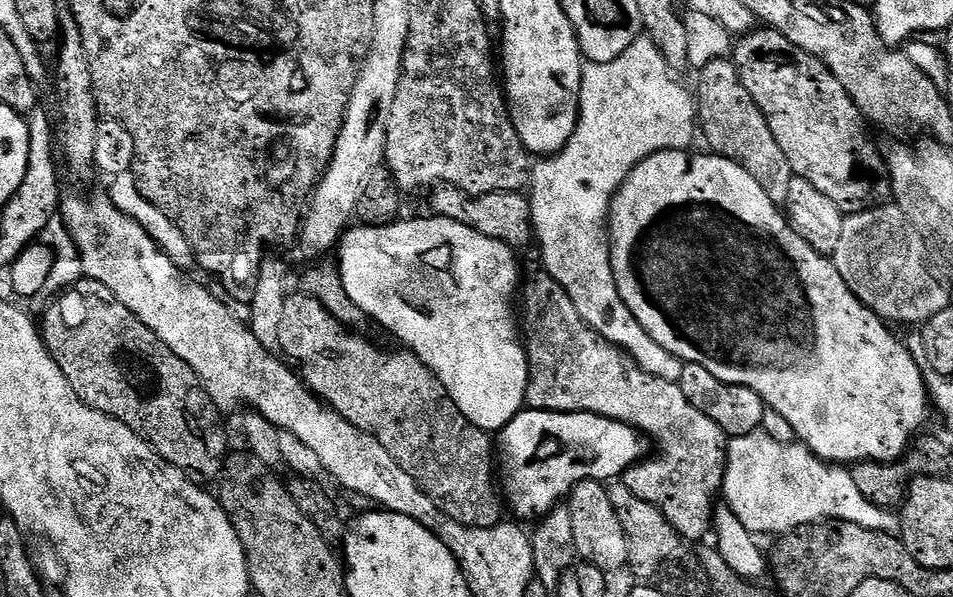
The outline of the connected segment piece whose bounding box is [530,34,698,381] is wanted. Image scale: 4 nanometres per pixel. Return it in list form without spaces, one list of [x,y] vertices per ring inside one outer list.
[[[641,34],[614,62],[589,63],[583,69],[580,94],[580,116],[576,132],[571,140],[556,155],[541,159],[532,172],[532,223],[534,236],[540,240],[540,252],[544,255],[543,271],[548,272],[570,294],[578,306],[580,316],[591,328],[607,337],[612,344],[619,345],[636,359],[640,367],[658,378],[679,381],[681,361],[670,355],[647,330],[634,318],[624,305],[616,285],[612,269],[612,245],[610,243],[610,217],[612,199],[623,186],[624,180],[648,156],[656,152],[684,150],[695,136],[698,136],[698,100],[675,80],[674,70],[668,59],[657,47],[656,41],[647,34]]]

